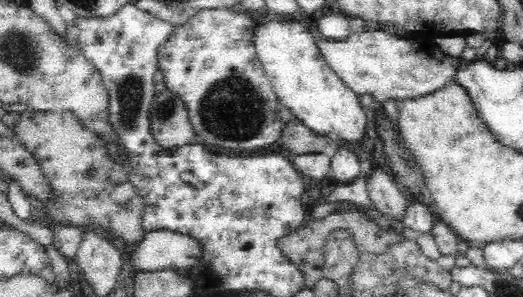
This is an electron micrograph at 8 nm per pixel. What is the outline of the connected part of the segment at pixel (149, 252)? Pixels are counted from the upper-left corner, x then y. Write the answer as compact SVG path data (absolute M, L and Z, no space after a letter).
M154 230L145 233L133 251L129 263L138 272L188 270L199 257L200 245L194 237L186 234L171 230Z

